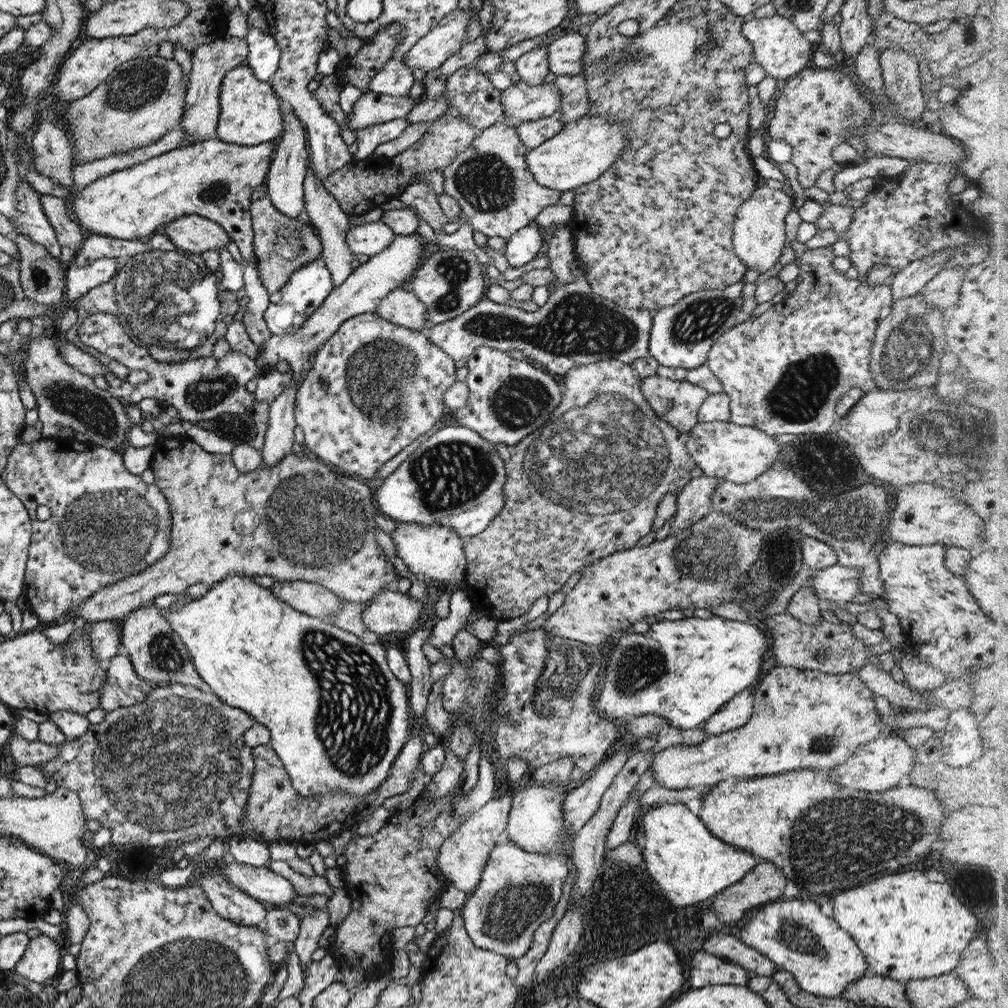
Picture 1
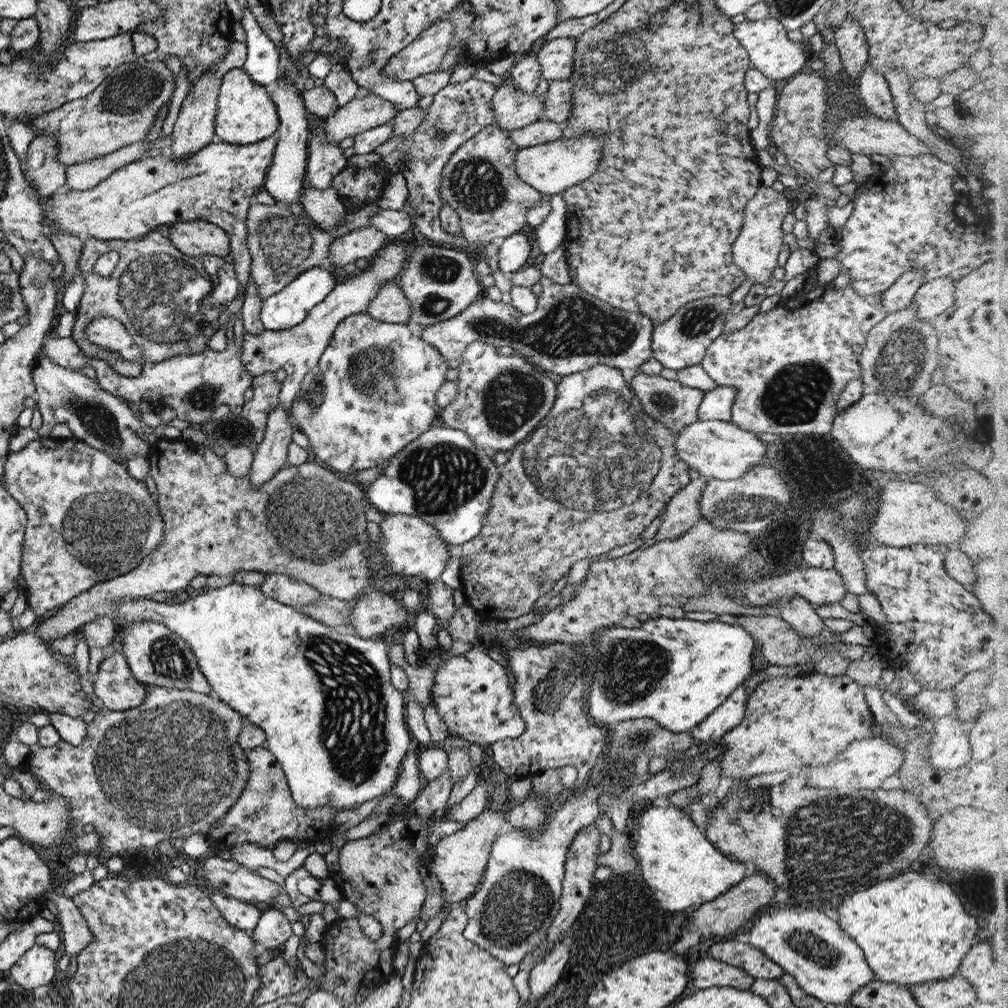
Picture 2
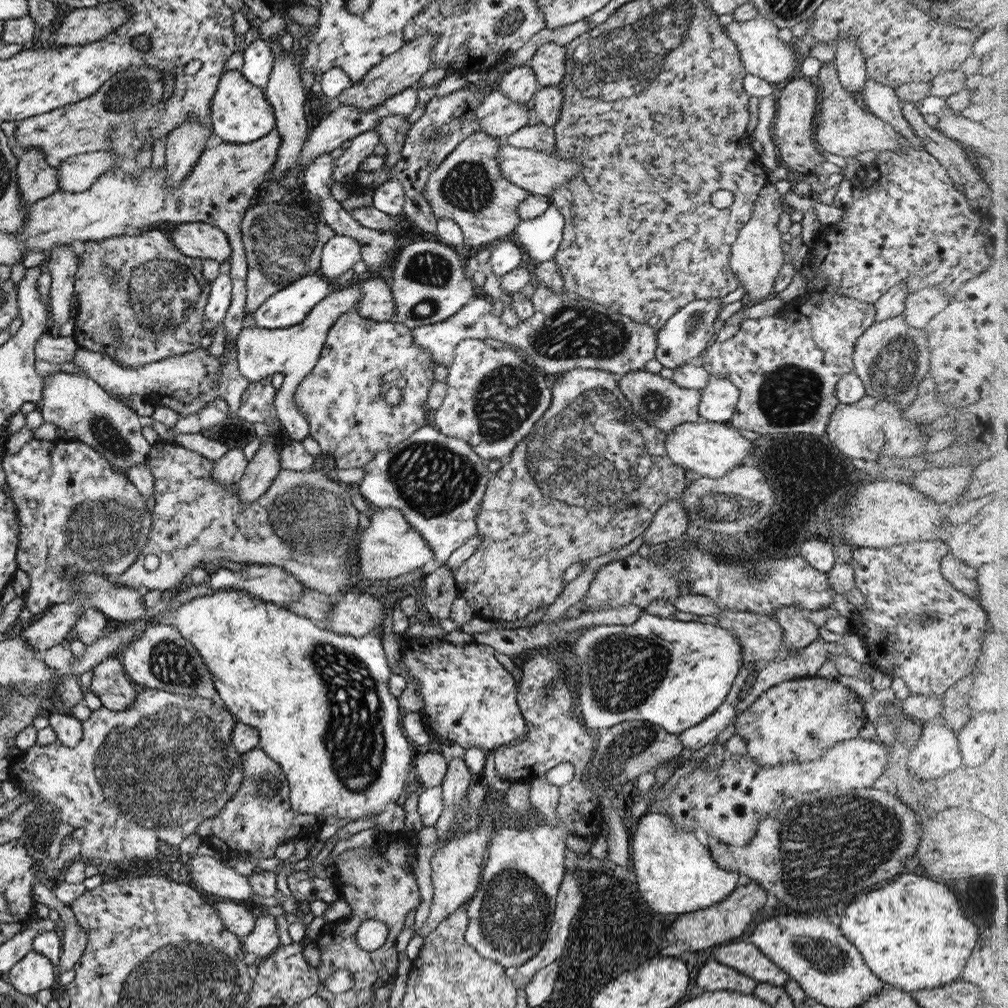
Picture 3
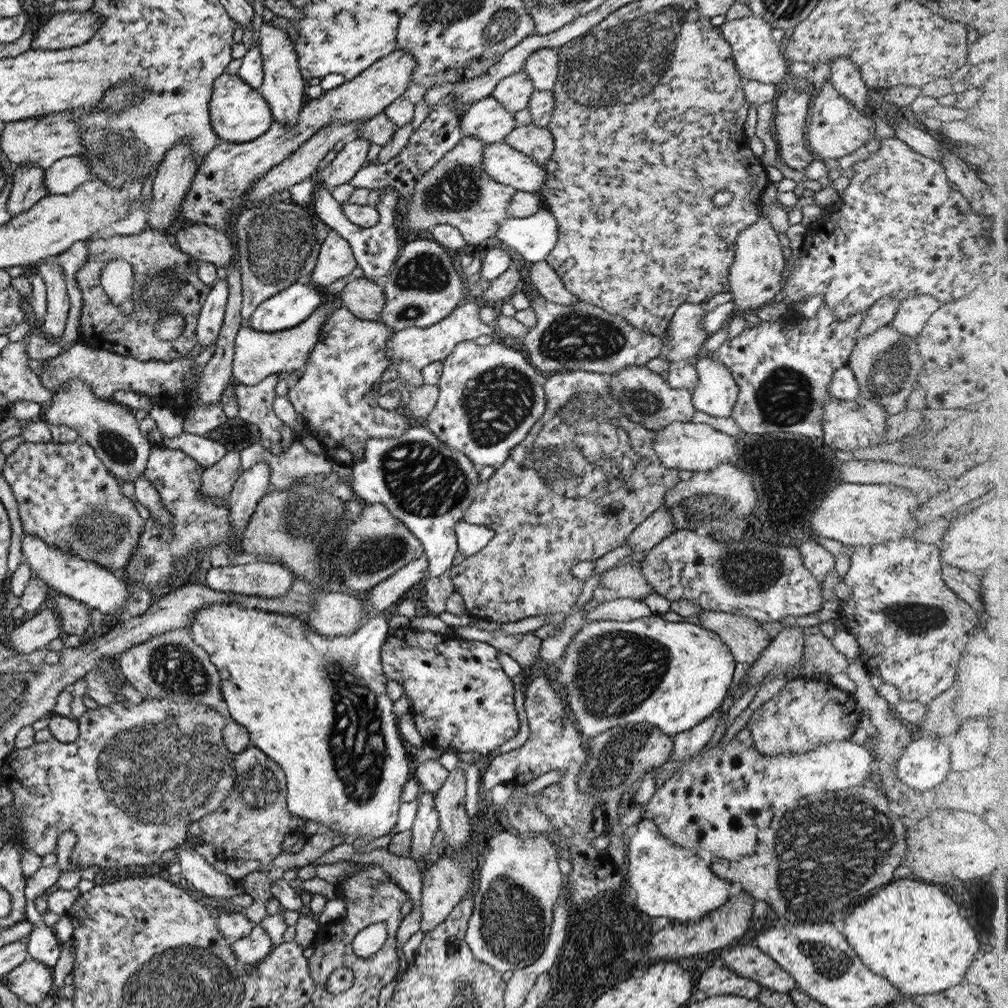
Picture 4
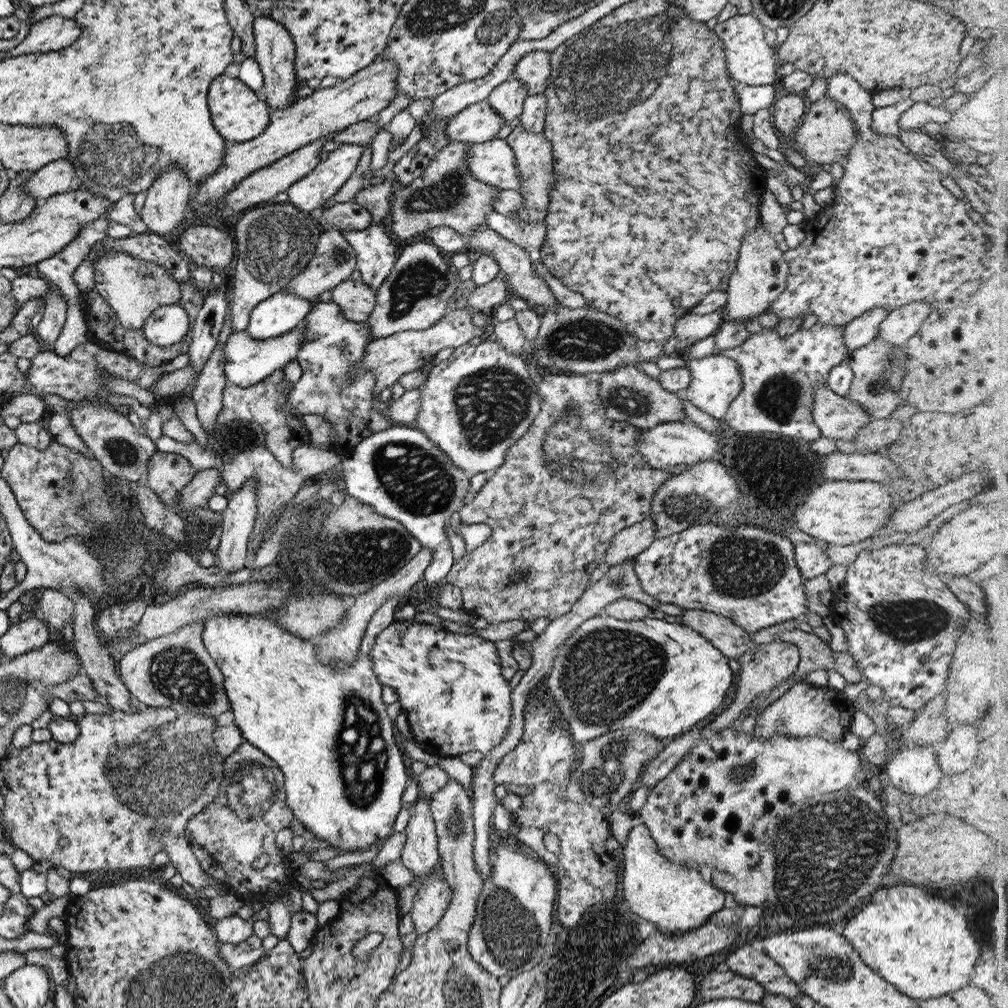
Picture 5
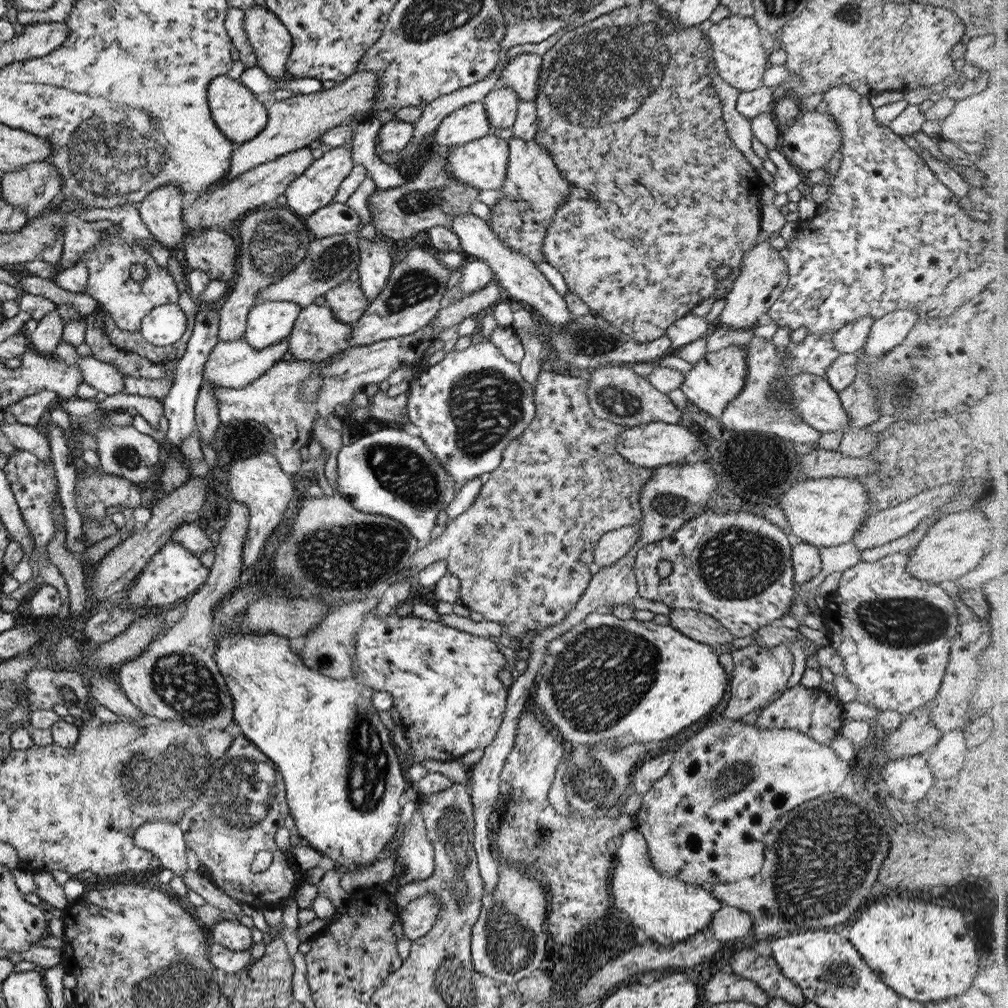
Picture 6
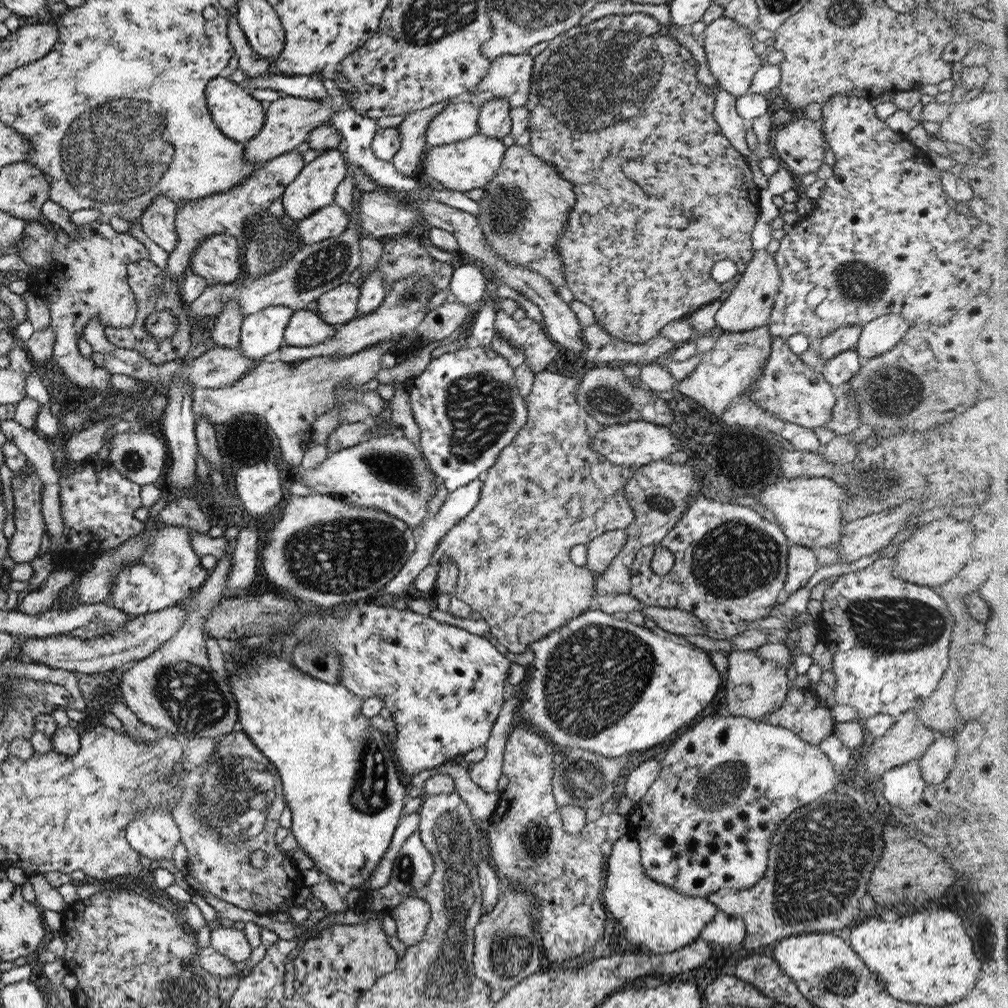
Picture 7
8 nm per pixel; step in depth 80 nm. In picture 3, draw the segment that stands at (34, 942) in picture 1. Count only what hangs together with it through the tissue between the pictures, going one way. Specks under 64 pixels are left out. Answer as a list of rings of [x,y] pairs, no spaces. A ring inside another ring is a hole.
[[[31,949],[8,970],[7,982],[29,998],[35,998],[40,990],[52,989],[56,985],[55,967],[49,959]]]

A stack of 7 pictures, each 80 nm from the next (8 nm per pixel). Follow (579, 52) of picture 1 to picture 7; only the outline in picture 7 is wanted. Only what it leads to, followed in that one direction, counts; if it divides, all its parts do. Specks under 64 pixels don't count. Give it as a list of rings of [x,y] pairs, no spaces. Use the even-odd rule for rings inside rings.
[[[526,53],[501,55],[489,60],[489,71],[470,90],[470,103],[475,108],[487,100],[503,98],[509,110],[525,105],[529,95],[533,57]]]

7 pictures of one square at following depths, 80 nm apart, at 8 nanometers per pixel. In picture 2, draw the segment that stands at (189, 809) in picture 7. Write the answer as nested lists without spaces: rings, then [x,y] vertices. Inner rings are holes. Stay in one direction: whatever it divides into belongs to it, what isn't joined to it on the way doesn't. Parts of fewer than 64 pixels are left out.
[[[263,746],[246,751],[249,774],[246,785],[243,786],[241,797],[231,805],[231,808],[218,822],[214,822],[208,834],[209,840],[217,851],[230,850],[235,844],[253,843],[261,848],[269,848],[277,843],[294,840],[298,844],[314,841],[321,836],[329,837],[331,820],[338,810],[329,805],[318,806],[316,809],[304,809],[294,804],[284,777],[284,772],[276,758]]]

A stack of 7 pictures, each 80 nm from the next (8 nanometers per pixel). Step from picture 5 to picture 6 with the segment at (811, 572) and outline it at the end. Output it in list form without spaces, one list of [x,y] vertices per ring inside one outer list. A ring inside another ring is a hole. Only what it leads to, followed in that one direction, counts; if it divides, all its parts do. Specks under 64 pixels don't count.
[[[803,543],[791,547],[790,560],[794,589],[805,584],[821,571],[822,563],[818,550],[815,546]]]

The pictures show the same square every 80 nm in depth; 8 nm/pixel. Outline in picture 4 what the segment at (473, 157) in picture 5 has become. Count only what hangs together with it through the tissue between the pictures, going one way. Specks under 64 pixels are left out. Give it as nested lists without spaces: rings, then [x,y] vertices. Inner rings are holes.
[[[507,143],[485,144],[479,169],[491,180],[523,192],[540,192],[545,183],[545,166],[511,148]]]

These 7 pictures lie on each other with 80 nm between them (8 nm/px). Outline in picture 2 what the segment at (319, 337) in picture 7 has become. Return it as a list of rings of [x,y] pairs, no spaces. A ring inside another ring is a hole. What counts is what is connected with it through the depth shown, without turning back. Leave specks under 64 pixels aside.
[[[365,313],[341,319],[291,406],[291,415],[310,443],[311,458],[339,475],[382,464],[437,422],[435,393],[446,381],[446,369],[439,351],[421,340],[410,324],[381,322]]]

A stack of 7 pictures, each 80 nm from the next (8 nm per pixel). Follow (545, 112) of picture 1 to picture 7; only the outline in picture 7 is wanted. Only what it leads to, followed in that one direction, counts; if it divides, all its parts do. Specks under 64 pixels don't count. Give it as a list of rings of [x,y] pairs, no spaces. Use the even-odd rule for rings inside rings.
[[[451,100],[427,125],[425,147],[451,144],[477,134],[478,110],[469,100]]]

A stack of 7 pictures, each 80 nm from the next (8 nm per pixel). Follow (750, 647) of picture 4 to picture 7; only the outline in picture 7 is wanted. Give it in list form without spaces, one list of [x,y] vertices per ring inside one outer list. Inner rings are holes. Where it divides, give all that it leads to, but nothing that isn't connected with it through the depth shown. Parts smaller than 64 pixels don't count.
[[[655,606],[638,608],[644,618],[651,618],[655,626],[674,635],[699,636],[704,630],[704,624],[690,612],[679,609],[664,609]]]

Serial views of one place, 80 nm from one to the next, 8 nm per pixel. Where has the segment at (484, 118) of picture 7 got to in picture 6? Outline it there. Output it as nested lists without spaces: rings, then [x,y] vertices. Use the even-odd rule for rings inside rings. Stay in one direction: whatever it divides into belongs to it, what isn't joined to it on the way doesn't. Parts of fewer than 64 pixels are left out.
[[[497,86],[497,88],[490,91],[481,102],[483,108],[485,108],[485,113],[491,128],[488,132],[489,135],[493,134],[494,129],[496,130],[498,128],[507,128],[512,126],[516,117],[515,111],[517,111],[518,104],[517,94],[515,94],[513,90],[509,90],[508,88],[499,88],[499,86]]]

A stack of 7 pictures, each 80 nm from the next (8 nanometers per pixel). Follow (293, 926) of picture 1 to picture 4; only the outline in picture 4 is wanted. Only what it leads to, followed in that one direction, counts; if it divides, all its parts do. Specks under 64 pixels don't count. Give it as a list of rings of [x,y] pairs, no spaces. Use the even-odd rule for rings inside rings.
[[[259,923],[252,926],[247,936],[230,943],[230,949],[236,961],[246,966],[261,961],[264,956],[267,956],[272,947],[267,932]]]

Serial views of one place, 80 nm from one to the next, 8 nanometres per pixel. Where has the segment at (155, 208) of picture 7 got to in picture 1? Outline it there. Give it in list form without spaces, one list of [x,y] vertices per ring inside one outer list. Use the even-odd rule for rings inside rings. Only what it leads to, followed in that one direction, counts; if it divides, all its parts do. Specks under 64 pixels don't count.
[[[226,35],[225,38],[215,38],[211,44],[201,44],[193,50],[191,72],[188,76],[188,88],[183,101],[183,116],[178,126],[184,130],[184,142],[179,147],[204,141],[207,134],[216,132],[218,119],[218,92],[223,76],[233,68],[241,67],[247,54],[247,44],[244,38]]]

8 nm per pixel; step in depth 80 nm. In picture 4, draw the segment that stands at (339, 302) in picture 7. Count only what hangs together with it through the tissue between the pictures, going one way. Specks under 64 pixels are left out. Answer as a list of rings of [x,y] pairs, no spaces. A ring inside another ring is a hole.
[[[365,277],[354,278],[337,293],[341,307],[349,310],[357,319],[377,321],[383,309],[384,292],[381,285],[372,283]]]

